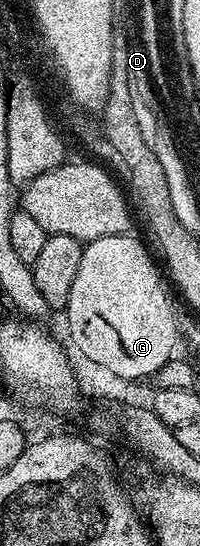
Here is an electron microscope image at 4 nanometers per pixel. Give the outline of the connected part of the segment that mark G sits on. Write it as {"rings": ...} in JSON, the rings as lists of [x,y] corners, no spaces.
{"rings":[[[131,236],[102,237],[84,244],[81,263],[73,278],[73,291],[69,291],[65,316],[67,329],[71,332],[69,341],[72,346],[79,348],[94,362],[106,366],[114,374],[123,376],[125,380],[143,381],[154,378],[155,373],[161,371],[161,367],[165,367],[165,363],[176,356],[175,347],[180,342],[174,322],[177,309],[176,306],[171,306],[164,274],[155,270],[146,247]]]}

